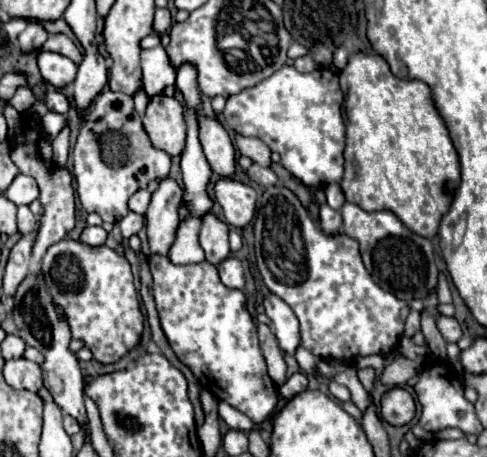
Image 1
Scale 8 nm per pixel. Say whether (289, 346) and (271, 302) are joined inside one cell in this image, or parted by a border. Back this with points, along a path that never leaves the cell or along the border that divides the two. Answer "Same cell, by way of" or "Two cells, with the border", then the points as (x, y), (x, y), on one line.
Same cell, by way of (278, 306)

